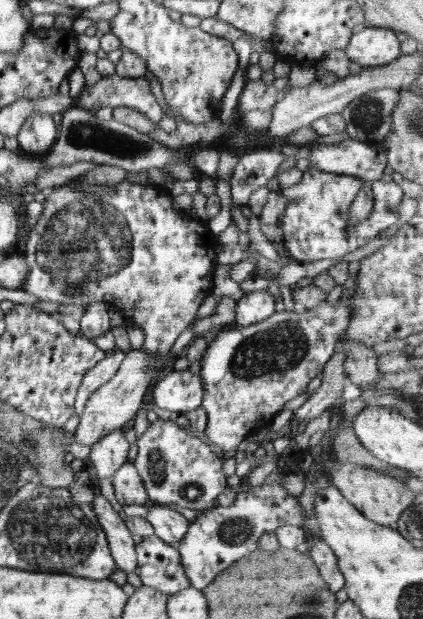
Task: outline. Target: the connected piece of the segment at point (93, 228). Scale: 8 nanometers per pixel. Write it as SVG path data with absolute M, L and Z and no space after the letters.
M125 179L112 189L103 189L98 198L70 188L76 181L54 188L46 197L44 212L29 230L22 253L29 265L29 276L20 289L40 301L72 305L106 302L123 307L128 313L127 322L144 331L142 350L152 354L152 358L164 360L176 338L196 318L205 297L213 294L212 276L219 252L217 235L206 224L177 215L172 197L160 187L144 187Z

